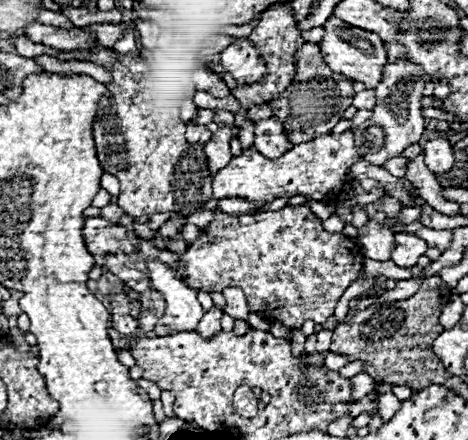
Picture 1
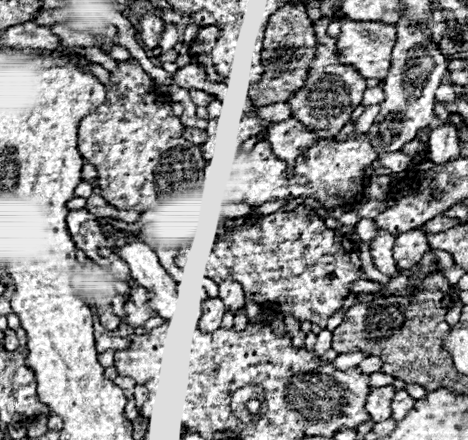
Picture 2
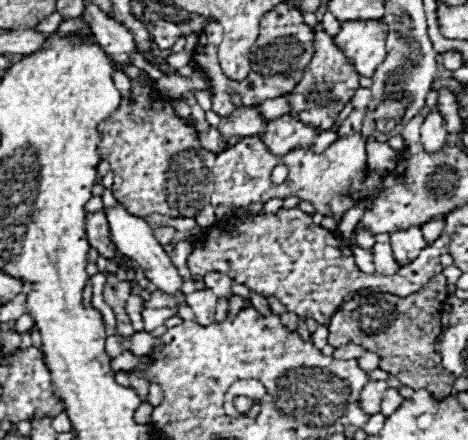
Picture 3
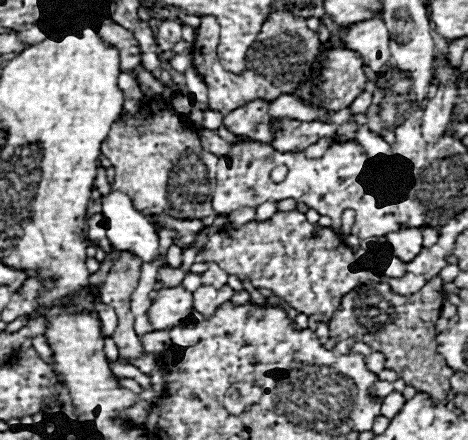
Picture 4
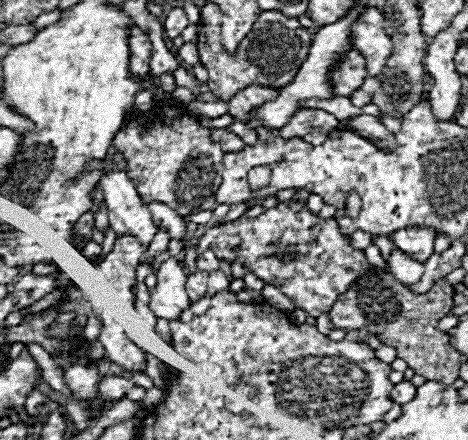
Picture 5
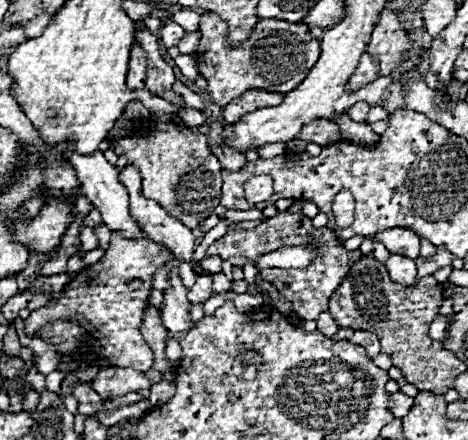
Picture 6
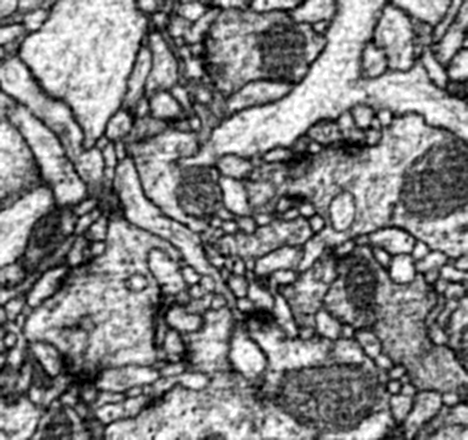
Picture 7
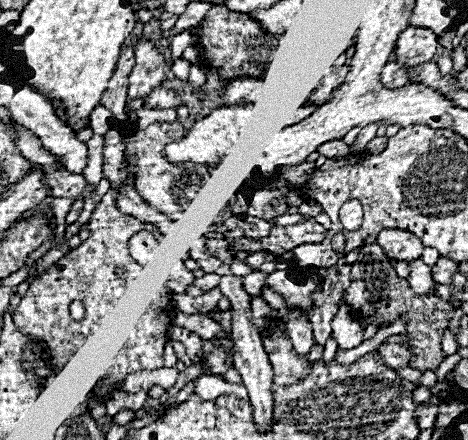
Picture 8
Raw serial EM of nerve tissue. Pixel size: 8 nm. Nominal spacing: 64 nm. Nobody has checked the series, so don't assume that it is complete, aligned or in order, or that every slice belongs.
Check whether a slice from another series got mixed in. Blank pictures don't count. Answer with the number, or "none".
none

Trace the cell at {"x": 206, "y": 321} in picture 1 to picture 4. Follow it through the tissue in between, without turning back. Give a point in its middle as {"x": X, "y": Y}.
{"x": 204, "y": 303}

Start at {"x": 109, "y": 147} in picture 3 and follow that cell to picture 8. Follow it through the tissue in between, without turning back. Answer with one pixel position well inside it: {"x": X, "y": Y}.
{"x": 177, "y": 190}

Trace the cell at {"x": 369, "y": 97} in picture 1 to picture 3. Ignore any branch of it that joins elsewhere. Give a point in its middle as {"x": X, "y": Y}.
{"x": 363, "y": 97}

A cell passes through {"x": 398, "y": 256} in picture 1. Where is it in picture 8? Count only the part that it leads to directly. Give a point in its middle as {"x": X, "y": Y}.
{"x": 396, "y": 244}

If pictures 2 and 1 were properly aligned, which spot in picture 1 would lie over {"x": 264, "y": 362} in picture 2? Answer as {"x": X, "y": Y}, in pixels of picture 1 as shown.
{"x": 266, "y": 358}

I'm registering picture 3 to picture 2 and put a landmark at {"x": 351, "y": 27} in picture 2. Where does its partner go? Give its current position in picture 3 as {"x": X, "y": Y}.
{"x": 342, "y": 25}

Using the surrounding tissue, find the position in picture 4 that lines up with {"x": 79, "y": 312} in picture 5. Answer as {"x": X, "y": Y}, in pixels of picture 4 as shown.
{"x": 90, "y": 310}

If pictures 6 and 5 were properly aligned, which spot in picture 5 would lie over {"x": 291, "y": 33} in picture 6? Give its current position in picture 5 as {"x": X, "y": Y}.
{"x": 284, "y": 27}

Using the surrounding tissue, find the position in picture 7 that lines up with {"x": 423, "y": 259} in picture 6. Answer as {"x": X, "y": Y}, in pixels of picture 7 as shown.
{"x": 417, "y": 257}

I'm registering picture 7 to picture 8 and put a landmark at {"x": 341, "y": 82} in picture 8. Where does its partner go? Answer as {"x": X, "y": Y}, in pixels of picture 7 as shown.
{"x": 324, "y": 52}

